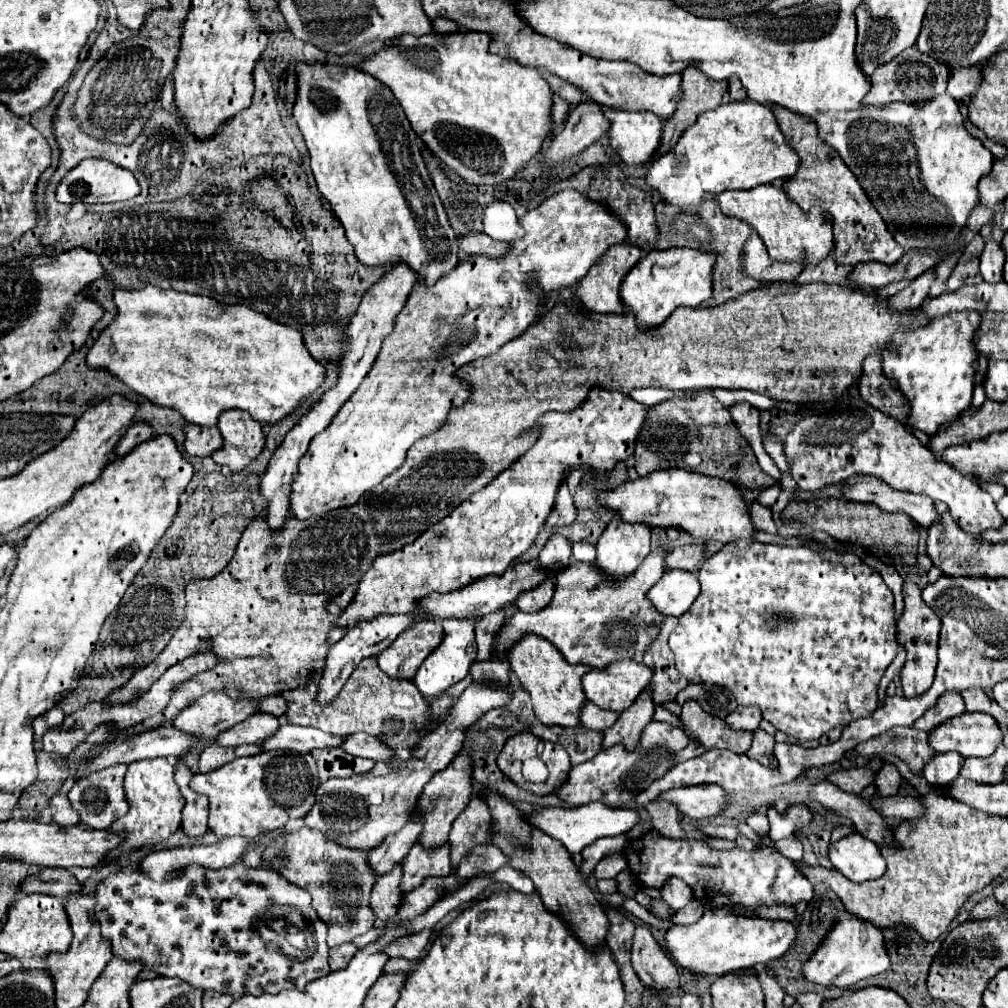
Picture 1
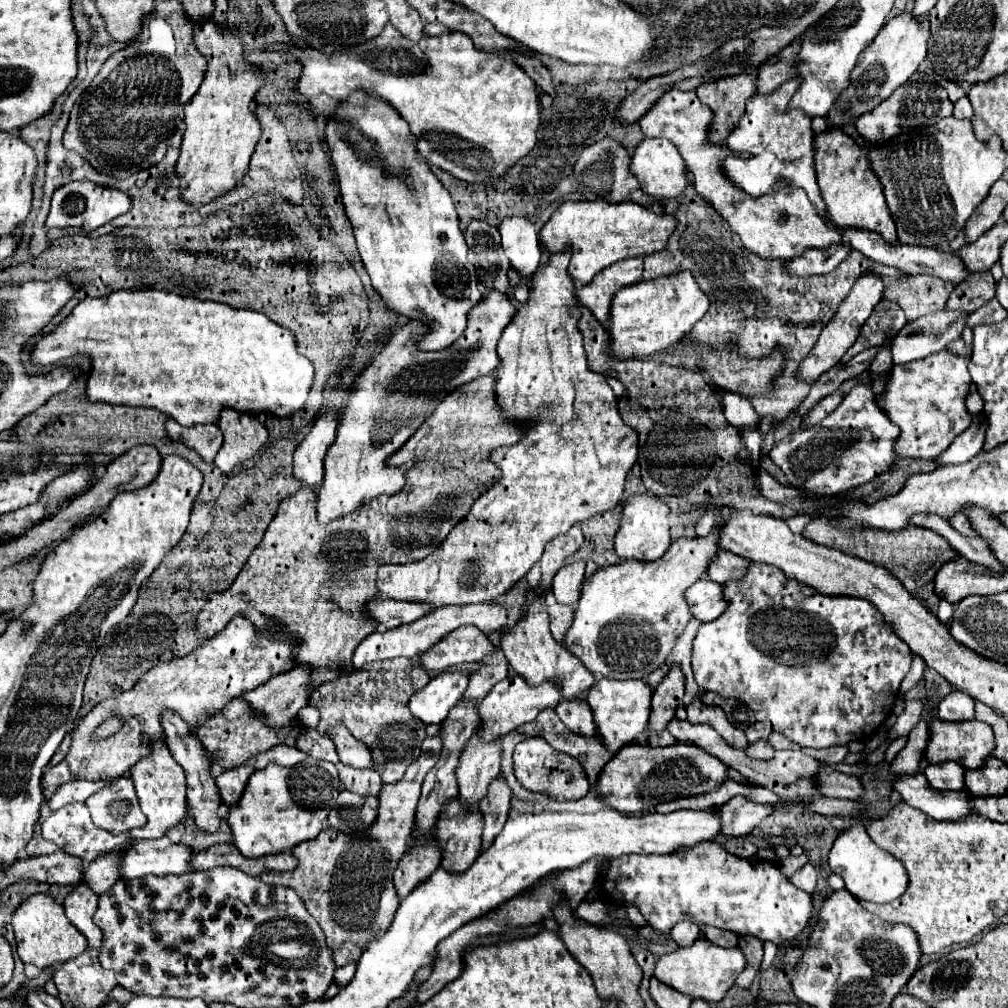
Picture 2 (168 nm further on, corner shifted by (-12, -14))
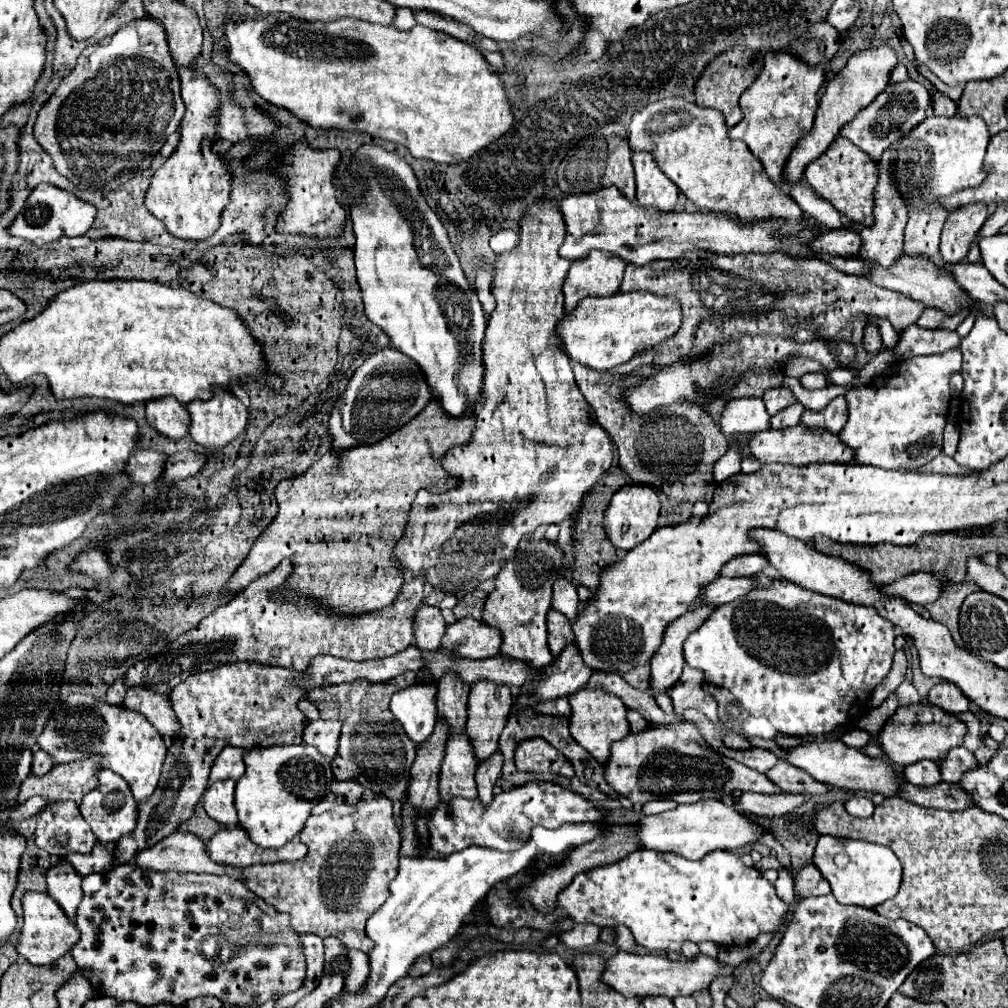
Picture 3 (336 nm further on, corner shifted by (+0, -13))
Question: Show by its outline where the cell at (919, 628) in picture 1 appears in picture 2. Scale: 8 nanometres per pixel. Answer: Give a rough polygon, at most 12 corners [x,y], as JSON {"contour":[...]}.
{"contour":[[928,718],[908,734],[906,746],[898,752],[890,770],[914,774],[924,758],[928,742]]}

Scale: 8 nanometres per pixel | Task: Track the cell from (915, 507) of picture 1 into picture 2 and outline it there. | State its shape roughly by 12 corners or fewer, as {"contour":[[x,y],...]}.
{"contour":[[942,532],[960,556],[996,574],[1006,572],[982,538]]}

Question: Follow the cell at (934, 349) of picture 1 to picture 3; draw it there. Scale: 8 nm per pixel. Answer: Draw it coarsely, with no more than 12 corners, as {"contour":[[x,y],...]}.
{"contour":[[960,351],[846,391],[854,461],[916,471],[942,453]]}

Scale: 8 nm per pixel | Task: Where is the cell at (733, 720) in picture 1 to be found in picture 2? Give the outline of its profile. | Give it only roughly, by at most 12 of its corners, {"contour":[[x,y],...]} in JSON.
{"contour":[[756,722],[746,730],[750,742],[768,738],[768,722]]}

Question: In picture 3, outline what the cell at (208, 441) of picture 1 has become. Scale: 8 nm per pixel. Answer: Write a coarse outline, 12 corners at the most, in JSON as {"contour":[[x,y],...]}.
{"contour":[[172,397],[146,403],[150,427],[164,437],[188,435],[188,409]]}

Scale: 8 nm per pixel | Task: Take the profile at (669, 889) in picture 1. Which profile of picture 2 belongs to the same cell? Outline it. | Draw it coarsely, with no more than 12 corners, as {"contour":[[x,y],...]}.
{"contour":[[680,922],[672,940],[678,946],[690,946],[698,940],[696,924]]}

